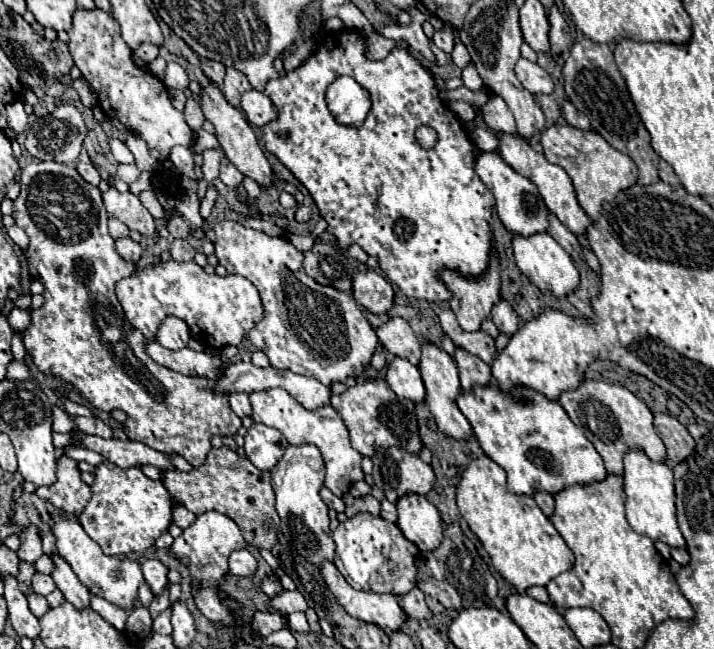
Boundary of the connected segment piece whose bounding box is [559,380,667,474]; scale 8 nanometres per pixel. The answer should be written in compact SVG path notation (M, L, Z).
M583 380L577 390L563 392L559 396L559 404L565 408L573 424L581 428L583 434L591 440L591 444L597 448L609 474L623 474L623 454L631 448L643 448L651 456L651 460L667 462L665 446L653 428L651 410L625 386Z

